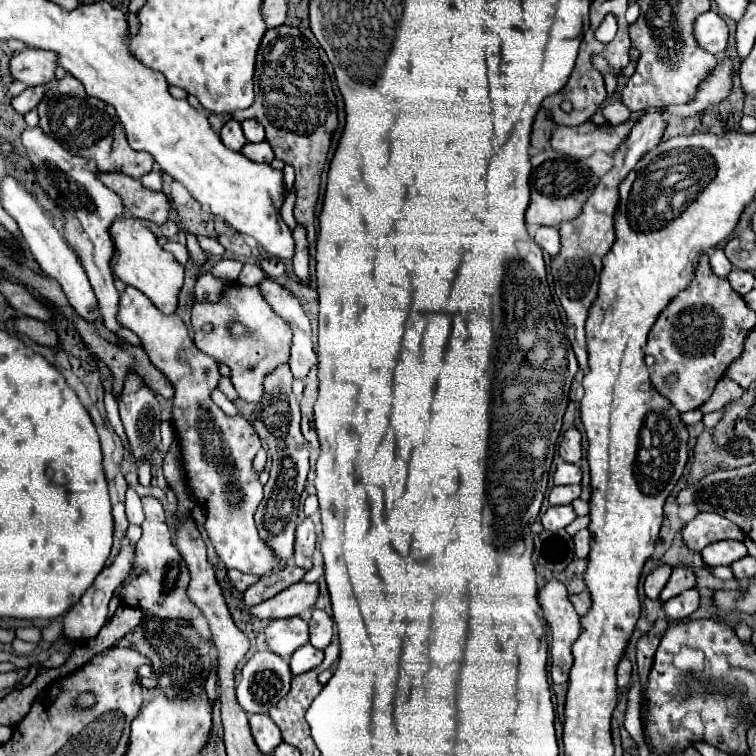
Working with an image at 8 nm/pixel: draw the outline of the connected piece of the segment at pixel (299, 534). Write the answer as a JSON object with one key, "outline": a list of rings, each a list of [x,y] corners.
{"outline":[[[304,519],[298,529],[296,529],[296,543],[294,543],[294,559],[296,565],[302,569],[310,569],[312,567],[312,551],[316,547],[316,529],[312,519]]]}

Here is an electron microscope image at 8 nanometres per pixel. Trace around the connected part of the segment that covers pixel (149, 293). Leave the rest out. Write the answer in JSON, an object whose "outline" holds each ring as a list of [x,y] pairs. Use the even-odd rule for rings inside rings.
{"outline":[[[118,219],[112,223],[112,239],[116,239],[116,255],[112,259],[112,273],[126,285],[142,291],[164,315],[172,315],[178,307],[180,289],[184,283],[184,267],[172,259],[172,253],[164,253],[154,233],[142,219]]]}

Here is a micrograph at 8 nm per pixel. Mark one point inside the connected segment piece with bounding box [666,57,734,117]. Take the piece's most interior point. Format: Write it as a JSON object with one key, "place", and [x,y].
{"place":[716,88]}

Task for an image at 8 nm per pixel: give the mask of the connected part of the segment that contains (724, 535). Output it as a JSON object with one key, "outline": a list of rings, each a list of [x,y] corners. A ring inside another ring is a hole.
{"outline":[[[700,513],[696,515],[684,529],[684,543],[692,551],[702,551],[706,545],[722,539],[744,539],[744,533],[740,527],[736,527],[730,519],[724,519],[716,513]]]}

